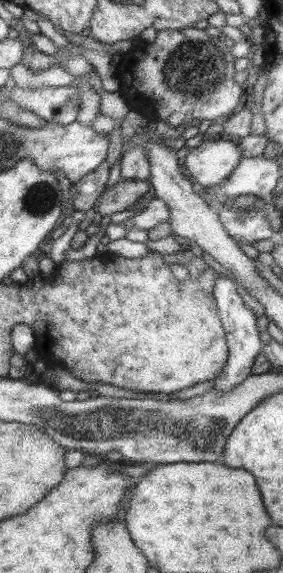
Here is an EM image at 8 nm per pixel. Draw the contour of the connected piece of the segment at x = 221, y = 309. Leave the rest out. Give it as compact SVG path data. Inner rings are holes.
M218 274L218 279L216 279L212 291L218 309L218 317L223 329L225 329L226 346L228 347L226 362L218 375L213 378L212 390L217 390L217 392L227 392L235 388L236 385L244 383L244 379L251 374L254 357L262 348L257 328L255 328L256 317L245 307L239 295L235 292L234 286L233 282Z

